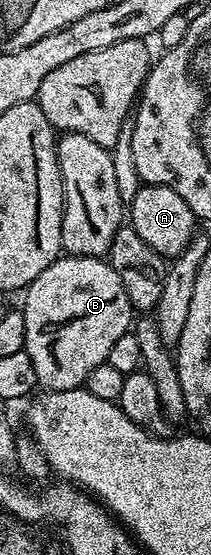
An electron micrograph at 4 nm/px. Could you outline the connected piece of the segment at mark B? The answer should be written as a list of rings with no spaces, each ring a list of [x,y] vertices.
[[[60,256],[26,286],[23,296],[23,348],[29,360],[33,360],[33,370],[44,391],[80,389],[89,372],[107,361],[113,344],[133,326],[125,284],[121,284],[121,276],[103,258]]]

